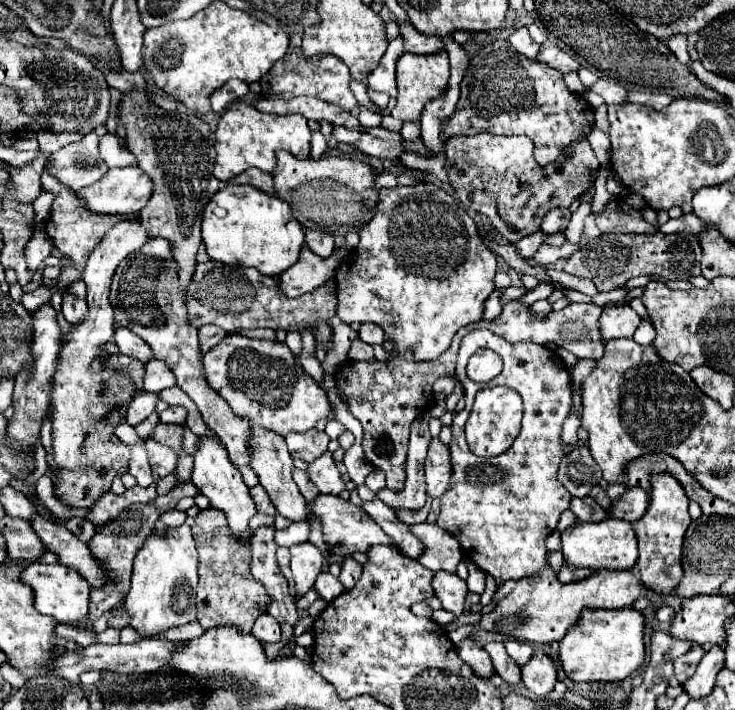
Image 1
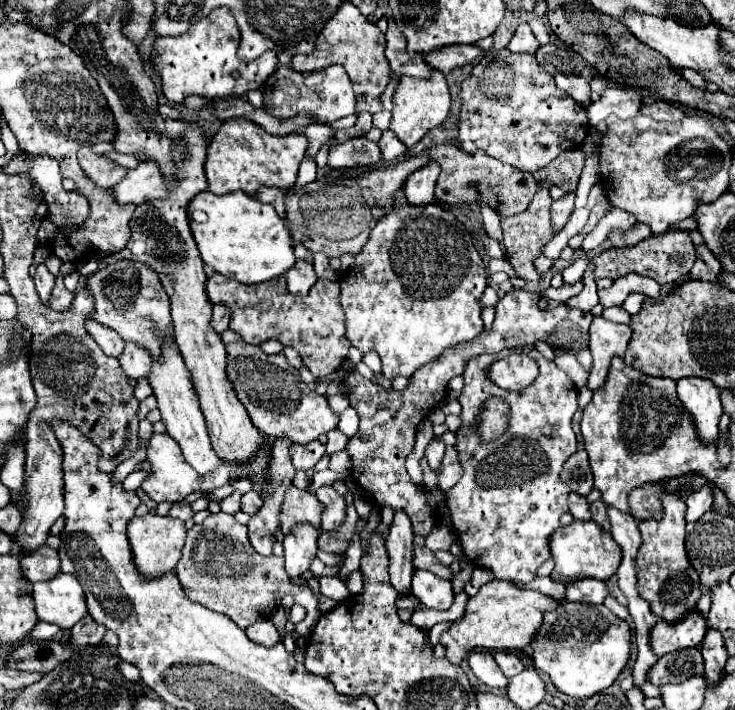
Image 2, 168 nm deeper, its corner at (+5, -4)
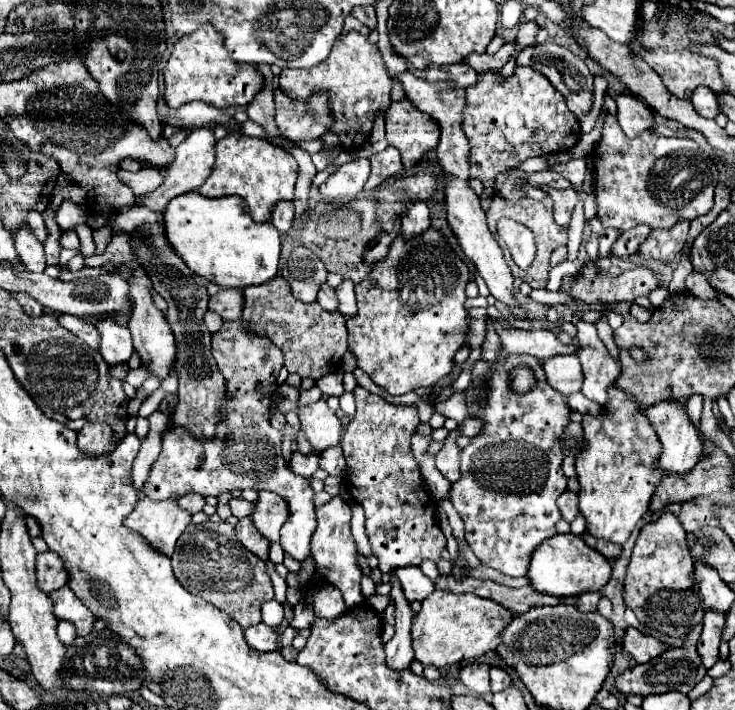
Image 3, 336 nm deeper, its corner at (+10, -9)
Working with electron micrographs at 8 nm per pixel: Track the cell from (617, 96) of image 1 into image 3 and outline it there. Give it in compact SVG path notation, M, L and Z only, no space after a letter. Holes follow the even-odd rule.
M620 94L616 96L616 104L618 104L616 118L628 138L636 138L644 130L654 130L656 126L654 112L642 100L630 94Z

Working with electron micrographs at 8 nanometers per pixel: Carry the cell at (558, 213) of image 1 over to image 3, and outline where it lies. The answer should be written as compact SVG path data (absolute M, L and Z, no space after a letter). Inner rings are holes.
M542 186L541 189L548 191L548 194L552 196L552 200L554 200L554 220L560 226L566 226L570 222L572 210L574 210L574 206L578 202L578 196L576 196L574 188L557 190L548 186Z

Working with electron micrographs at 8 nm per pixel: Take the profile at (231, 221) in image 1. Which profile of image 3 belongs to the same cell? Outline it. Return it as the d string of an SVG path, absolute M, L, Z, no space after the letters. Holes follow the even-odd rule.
M198 192L180 194L180 198L174 198L164 208L162 222L168 244L176 254L180 254L184 264L194 274L218 284L220 288L248 288L264 284L278 272L282 244L278 230L270 222L254 224L246 206L240 204L240 198L236 196L210 200Z

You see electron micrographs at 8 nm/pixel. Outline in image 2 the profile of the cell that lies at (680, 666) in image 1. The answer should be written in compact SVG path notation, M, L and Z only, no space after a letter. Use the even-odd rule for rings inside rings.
M683 649L663 655L651 669L649 677L655 685L681 683L695 673L703 673L703 657L699 649Z

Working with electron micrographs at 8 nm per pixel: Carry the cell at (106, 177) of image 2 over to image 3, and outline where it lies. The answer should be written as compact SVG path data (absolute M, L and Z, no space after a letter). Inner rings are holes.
M144 166L142 170L138 172L126 172L126 170L120 170L118 172L120 180L124 184L128 184L132 188L132 192L136 194L136 204L140 206L142 204L142 198L150 194L150 190L156 190L162 182L164 182L164 174L158 170L158 168L148 168Z

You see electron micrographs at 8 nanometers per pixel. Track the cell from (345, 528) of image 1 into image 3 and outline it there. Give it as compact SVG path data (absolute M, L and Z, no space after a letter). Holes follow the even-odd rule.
M260 490L250 518L270 542L278 542L278 530L288 520L288 512L288 504L278 494Z

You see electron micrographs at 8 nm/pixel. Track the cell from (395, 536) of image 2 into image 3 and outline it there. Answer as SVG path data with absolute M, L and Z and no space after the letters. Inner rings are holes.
M392 576L392 592L390 596L394 598L396 604L396 634L394 638L384 646L386 652L386 666L392 670L404 670L410 668L414 660L414 650L412 650L412 638L410 638L410 626L414 612L404 598L404 592L400 588L400 582Z

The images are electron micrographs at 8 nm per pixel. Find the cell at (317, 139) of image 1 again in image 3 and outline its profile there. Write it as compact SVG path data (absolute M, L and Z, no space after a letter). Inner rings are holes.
M280 202L280 204L276 204L276 208L272 212L272 224L276 226L276 230L280 234L284 234L284 232L290 230L292 218L294 218L294 204L292 202Z

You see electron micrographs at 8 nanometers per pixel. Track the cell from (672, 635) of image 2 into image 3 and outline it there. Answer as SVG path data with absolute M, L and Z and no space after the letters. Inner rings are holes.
M628 626L624 640L622 640L622 648L638 662L650 662L652 658L660 656L666 650L666 644L662 644L658 638L650 636L650 634L642 634L640 630Z

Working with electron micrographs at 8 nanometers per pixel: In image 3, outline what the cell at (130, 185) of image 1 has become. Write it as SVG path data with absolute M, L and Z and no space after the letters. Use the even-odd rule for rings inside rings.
M196 128L196 130L192 130L188 134L188 138L178 146L176 162L162 170L164 176L166 176L164 184L158 190L154 190L152 194L148 194L148 198L144 198L144 206L152 208L154 212L162 212L164 206L172 198L176 198L180 194L186 194L186 192L198 190L206 182L206 178L208 178L208 174L210 174L210 170L214 166L214 158L216 158L214 144L216 144L216 138L214 138L214 130L212 128Z

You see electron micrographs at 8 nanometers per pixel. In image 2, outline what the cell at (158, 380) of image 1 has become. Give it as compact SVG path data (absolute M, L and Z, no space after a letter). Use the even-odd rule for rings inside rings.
M127 343L123 355L119 357L119 363L121 363L123 371L127 373L127 377L129 379L135 379L135 381L149 379L151 361L153 361L151 355L145 349L137 347L135 343Z

